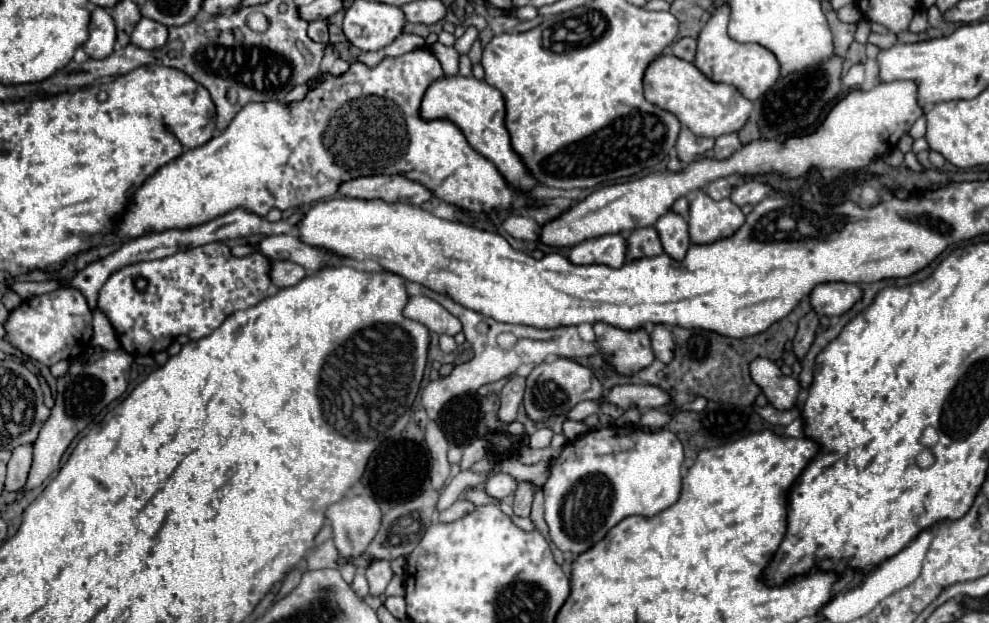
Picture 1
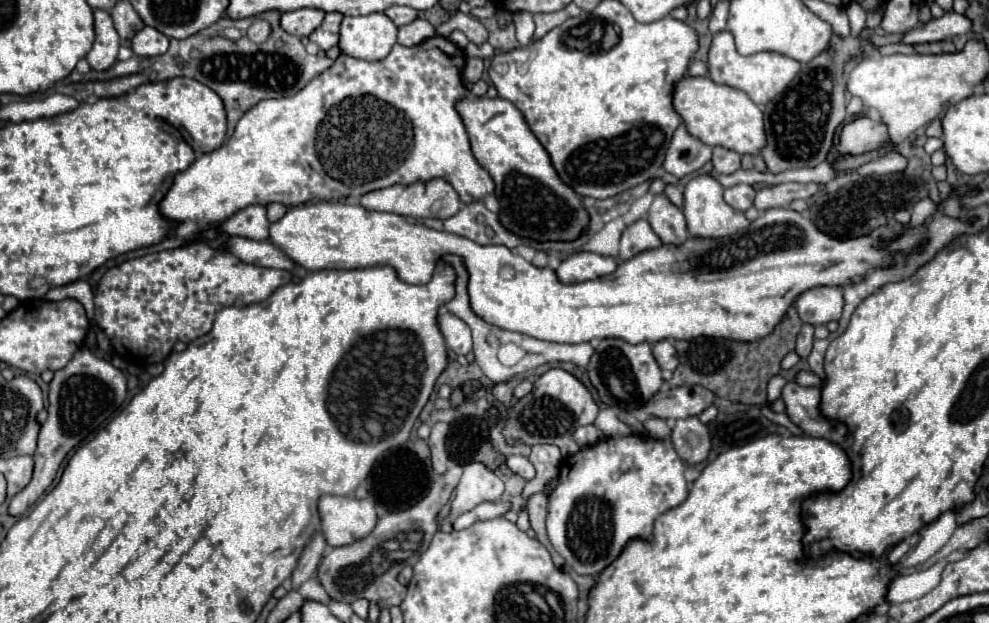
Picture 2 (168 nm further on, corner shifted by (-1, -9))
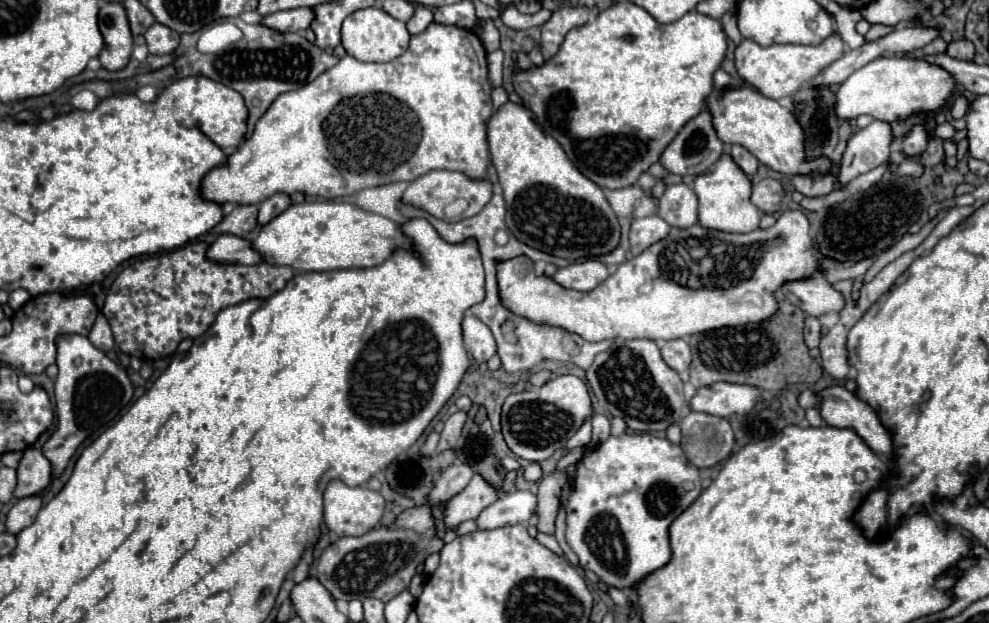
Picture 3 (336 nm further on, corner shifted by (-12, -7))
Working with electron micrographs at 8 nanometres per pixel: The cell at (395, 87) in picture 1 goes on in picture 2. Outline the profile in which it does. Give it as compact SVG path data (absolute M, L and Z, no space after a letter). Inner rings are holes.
M430 37L428 41L420 43L420 45L414 45L414 47L404 47L404 45L394 45L390 55L380 59L380 61L362 61L362 59L354 59L350 55L340 55L334 65L330 69L326 69L324 73L316 75L304 89L300 89L294 97L284 97L284 99L266 99L266 101L260 101L258 105L254 105L252 109L248 109L242 119L238 121L236 129L234 129L234 135L224 141L222 147L218 147L216 151L212 153L206 153L206 155L200 155L194 159L194 163L190 165L190 169L184 169L182 173L178 173L178 177L174 177L174 185L168 189L166 197L162 199L162 205L160 205L160 215L172 223L184 223L184 221L194 221L194 223L220 223L224 219L228 219L230 215L234 215L238 209L244 209L248 205L270 205L270 203L282 203L286 207L294 207L294 205L302 205L302 203L308 203L314 199L314 195L310 191L292 191L292 167L296 165L308 165L310 171L314 171L326 185L326 193L328 197L324 201L330 201L330 199L338 199L340 197L360 197L368 191L376 191L376 189L382 189L382 187L390 187L390 185L396 185L396 183L402 183L402 185L410 185L414 181L430 181L434 177L442 177L446 181L452 181L452 175L456 175L458 171L458 185L456 187L456 193L460 195L460 201L462 203L474 203L474 201L482 201L484 197L492 195L494 193L494 187L492 187L492 177L486 169L482 169L482 165L478 165L478 161L474 159L472 151L470 151L470 143L468 143L468 133L462 125L462 119L460 115L456 113L454 109L454 103L462 97L466 97L466 89L464 89L464 83L462 83L462 67L464 67L464 53L454 45L450 43L448 39L444 37Z

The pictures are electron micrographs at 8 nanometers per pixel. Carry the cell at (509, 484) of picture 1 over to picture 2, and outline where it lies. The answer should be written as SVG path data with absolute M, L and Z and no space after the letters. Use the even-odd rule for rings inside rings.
M468 463L464 465L464 475L456 489L456 499L452 501L452 517L470 511L472 507L498 501L504 493L504 483L496 473L492 473L484 463Z

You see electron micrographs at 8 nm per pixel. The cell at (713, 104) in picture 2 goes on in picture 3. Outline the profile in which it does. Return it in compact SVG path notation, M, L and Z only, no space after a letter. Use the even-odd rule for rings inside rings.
M729 87L727 91L713 91L707 99L707 109L713 115L713 125L719 139L727 145L741 143L753 153L763 165L783 175L827 175L833 167L831 159L823 155L807 161L805 159L805 129L797 123L797 115L781 107L775 99L761 95L751 87Z

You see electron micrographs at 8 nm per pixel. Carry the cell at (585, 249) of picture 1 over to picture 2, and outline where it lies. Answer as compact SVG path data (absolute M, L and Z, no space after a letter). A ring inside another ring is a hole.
M582 251L564 259L562 265L556 269L556 275L562 283L580 283L580 281L610 275L614 273L616 267L618 267L616 257Z

